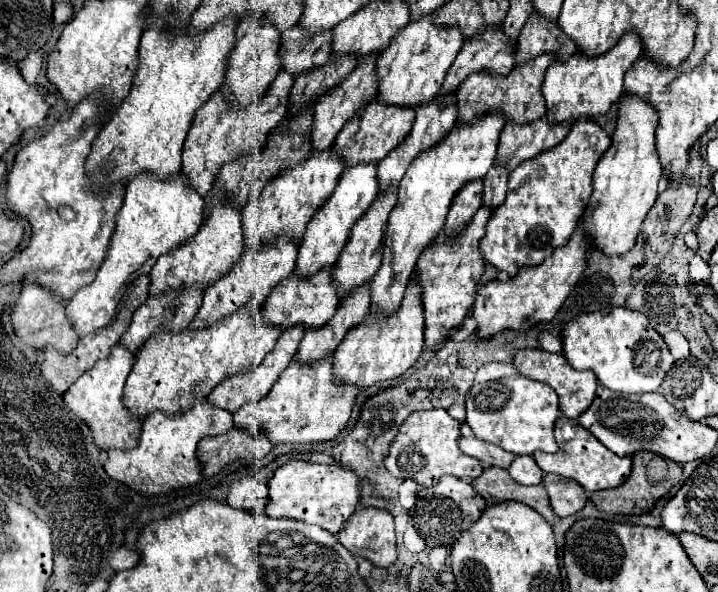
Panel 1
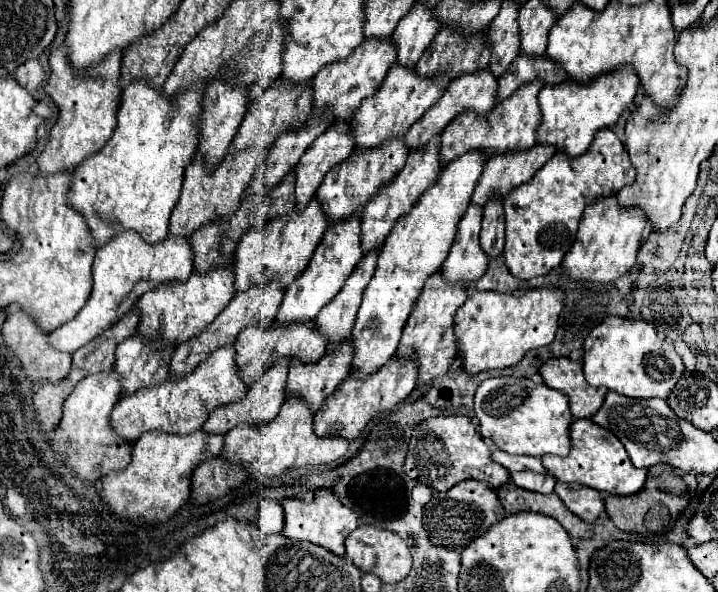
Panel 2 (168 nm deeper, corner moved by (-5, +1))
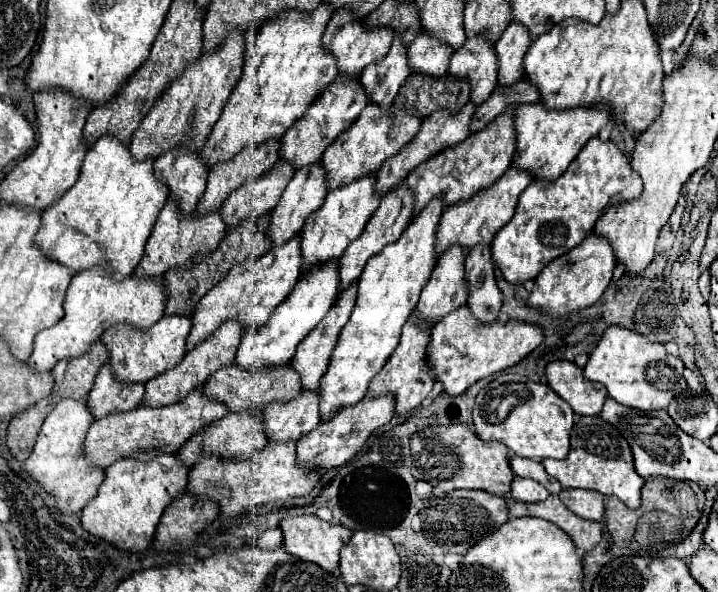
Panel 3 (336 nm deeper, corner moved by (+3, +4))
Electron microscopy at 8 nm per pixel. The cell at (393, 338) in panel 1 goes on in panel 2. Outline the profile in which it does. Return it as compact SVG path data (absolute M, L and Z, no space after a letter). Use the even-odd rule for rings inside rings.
M390 359L378 373L370 375L366 381L356 379L356 375L350 373L348 379L338 387L338 391L314 415L314 433L318 437L330 437L340 433L340 437L344 437L348 443L356 441L358 435L368 425L368 421L372 421L382 413L392 411L412 393L416 375L418 375L418 369L414 361L402 361L402 359Z

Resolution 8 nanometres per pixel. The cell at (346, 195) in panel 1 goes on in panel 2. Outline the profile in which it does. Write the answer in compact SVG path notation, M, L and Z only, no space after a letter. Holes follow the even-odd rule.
M360 213L354 215L354 219L346 219L346 223L338 223L336 227L330 227L322 239L322 243L316 247L314 257L310 265L304 269L304 273L288 287L282 305L276 313L276 323L286 325L286 323L306 323L314 321L318 311L338 295L346 279L350 277L350 271L358 265L362 259L362 249L360 249Z

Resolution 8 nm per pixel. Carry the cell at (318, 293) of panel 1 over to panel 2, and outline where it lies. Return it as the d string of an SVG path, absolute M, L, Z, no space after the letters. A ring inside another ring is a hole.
M308 321L308 323L292 323L292 325L278 325L272 323L268 327L248 327L238 335L236 345L238 347L238 371L242 371L242 379L246 379L246 387L254 387L254 383L258 383L258 379L264 375L266 369L270 369L278 359L286 357L286 359L298 359L302 363L316 363L324 351L326 351L326 339L322 339L322 335L318 335L316 331L316 323Z

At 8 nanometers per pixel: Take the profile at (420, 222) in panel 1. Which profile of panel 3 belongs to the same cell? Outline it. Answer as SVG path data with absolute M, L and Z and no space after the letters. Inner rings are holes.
M434 196L430 204L426 204L414 220L408 224L406 232L394 242L382 248L378 256L366 262L366 268L358 280L358 298L352 310L348 324L342 328L338 344L334 348L330 368L320 380L322 402L320 402L320 418L330 418L338 408L356 404L368 392L370 380L382 370L394 348L400 340L400 330L410 316L410 312L418 304L418 296L424 284L430 280L432 270L436 266L436 232L438 220L442 218L446 204L444 196Z

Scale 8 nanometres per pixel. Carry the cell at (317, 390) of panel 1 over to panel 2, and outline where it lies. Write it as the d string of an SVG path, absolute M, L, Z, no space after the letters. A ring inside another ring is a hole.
M286 399L280 415L262 427L256 425L238 425L226 433L222 459L230 459L230 463L238 463L246 471L250 471L256 479L264 483L264 487L280 487L280 481L288 471L300 467L318 467L332 465L348 451L348 443L342 437L316 437L312 429L312 413L308 411L302 399Z

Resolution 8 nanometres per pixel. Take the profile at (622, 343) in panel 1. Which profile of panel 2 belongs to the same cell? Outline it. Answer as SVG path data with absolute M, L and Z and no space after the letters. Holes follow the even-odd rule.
M608 317L586 337L584 351L586 381L594 387L604 385L610 391L632 399L668 399L670 391L684 375L684 363L674 345L664 341L656 327L646 321Z

